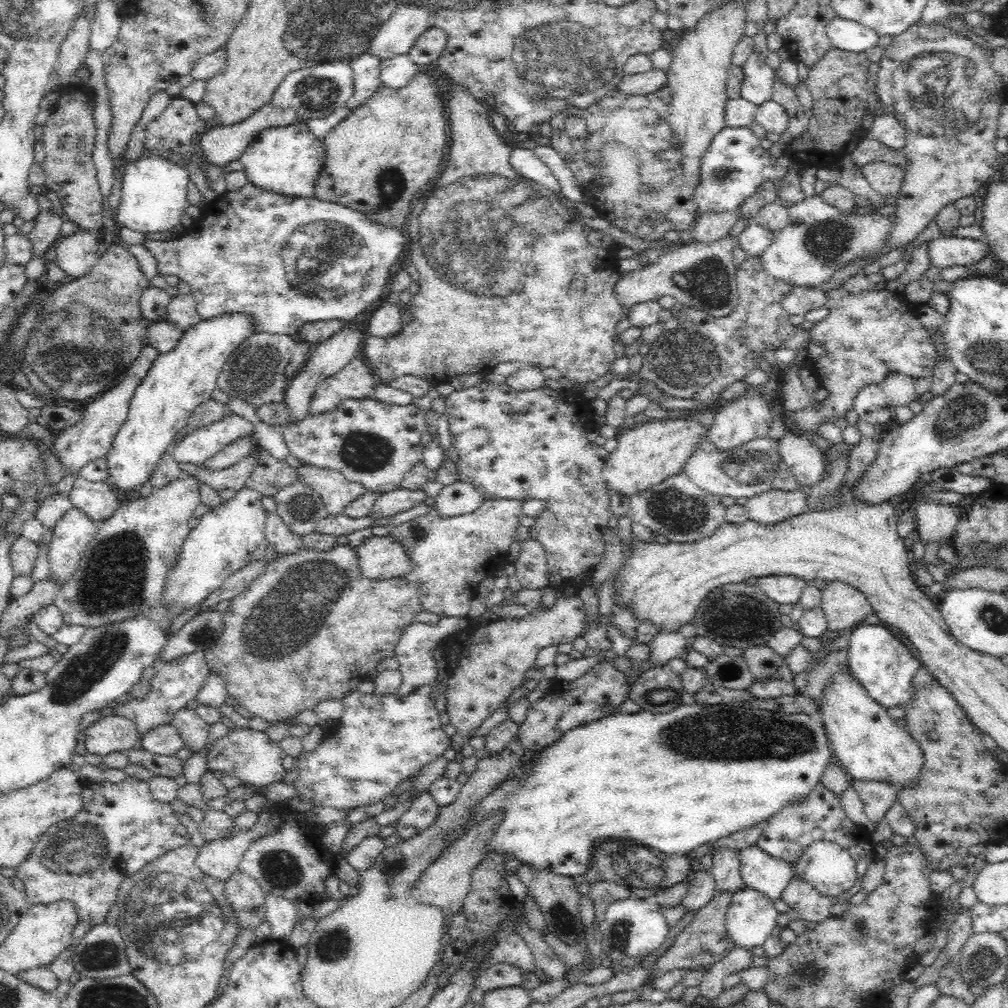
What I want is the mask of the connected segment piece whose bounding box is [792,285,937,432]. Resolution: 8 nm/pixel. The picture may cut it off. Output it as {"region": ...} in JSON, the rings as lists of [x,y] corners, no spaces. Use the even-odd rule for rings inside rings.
{"region":[[[838,285],[825,292],[825,308],[829,314],[819,323],[814,323],[808,330],[807,363],[818,376],[819,383],[828,391],[828,397],[812,406],[796,410],[792,415],[798,428],[810,432],[824,423],[834,422],[852,410],[855,396],[866,386],[878,386],[890,373],[902,373],[916,378],[932,376],[936,364],[936,351],[931,333],[918,319],[918,305],[910,302],[900,288],[890,286],[876,291],[870,286],[859,293],[849,293],[843,285]]]}

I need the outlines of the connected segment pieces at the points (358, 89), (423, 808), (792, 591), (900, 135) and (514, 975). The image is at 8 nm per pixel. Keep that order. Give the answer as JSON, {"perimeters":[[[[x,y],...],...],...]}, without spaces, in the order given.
{"perimeters":[[[[370,52],[351,60],[355,92],[353,98],[347,102],[346,108],[356,110],[383,86],[379,79],[380,62],[381,60]]],[[[429,792],[419,793],[411,802],[410,808],[394,822],[395,832],[402,841],[408,840],[411,836],[431,827],[438,818],[439,810]]],[[[783,575],[758,578],[757,584],[764,594],[778,605],[797,604],[806,585],[807,582],[802,578]]],[[[884,110],[880,116],[875,116],[869,136],[895,150],[902,151],[907,145],[907,130],[894,116],[893,111]]],[[[492,963],[480,973],[475,982],[477,988],[481,988],[484,993],[508,987],[517,987],[522,984],[523,973],[514,965],[506,963]]]]}

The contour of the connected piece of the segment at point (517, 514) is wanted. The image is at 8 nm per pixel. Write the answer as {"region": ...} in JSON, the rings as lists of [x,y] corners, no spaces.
{"region":[[[484,499],[470,514],[453,517],[440,516],[430,507],[428,514],[391,527],[390,535],[404,547],[411,562],[411,571],[402,578],[418,587],[424,611],[441,618],[467,617],[480,582],[507,558],[522,515],[522,501]]]}

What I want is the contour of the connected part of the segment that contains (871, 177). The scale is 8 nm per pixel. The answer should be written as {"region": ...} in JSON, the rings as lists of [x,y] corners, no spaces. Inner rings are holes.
{"region":[[[877,161],[862,167],[861,176],[878,194],[896,196],[901,190],[905,172],[896,165]]]}

